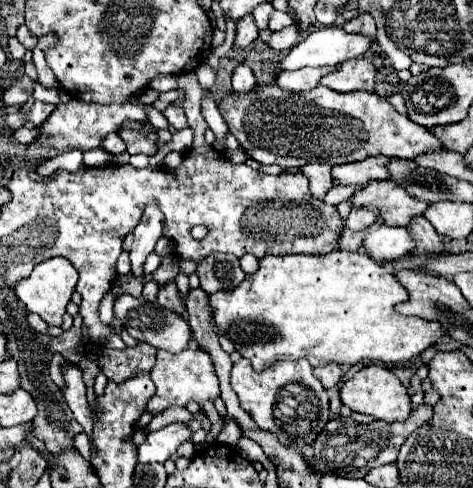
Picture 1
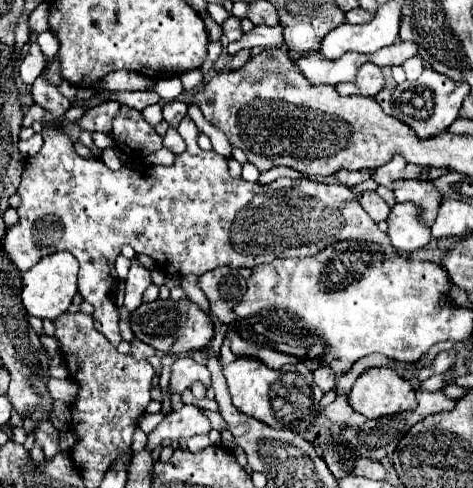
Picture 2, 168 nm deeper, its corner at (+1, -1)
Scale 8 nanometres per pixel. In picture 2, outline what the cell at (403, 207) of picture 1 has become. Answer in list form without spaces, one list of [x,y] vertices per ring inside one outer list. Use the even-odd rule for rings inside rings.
[[[399,180],[399,182],[395,182],[395,198],[397,198],[397,202],[405,202],[405,200],[415,202],[423,210],[421,218],[427,226],[431,226],[435,222],[439,204],[443,200],[443,196],[435,188],[435,184],[423,182],[423,180]]]

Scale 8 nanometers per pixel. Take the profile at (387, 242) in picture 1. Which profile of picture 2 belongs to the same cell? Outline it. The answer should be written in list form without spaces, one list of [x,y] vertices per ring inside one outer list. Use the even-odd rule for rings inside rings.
[[[413,202],[395,204],[389,218],[389,238],[397,252],[411,254],[431,242],[431,228],[421,222],[421,210]]]

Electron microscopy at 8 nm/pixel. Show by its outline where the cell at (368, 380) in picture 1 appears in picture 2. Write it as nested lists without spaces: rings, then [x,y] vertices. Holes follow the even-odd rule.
[[[381,366],[381,368],[367,368],[353,384],[349,392],[349,404],[355,412],[363,414],[365,418],[381,418],[397,412],[407,412],[415,410],[417,398],[415,398],[415,388],[393,368]]]

